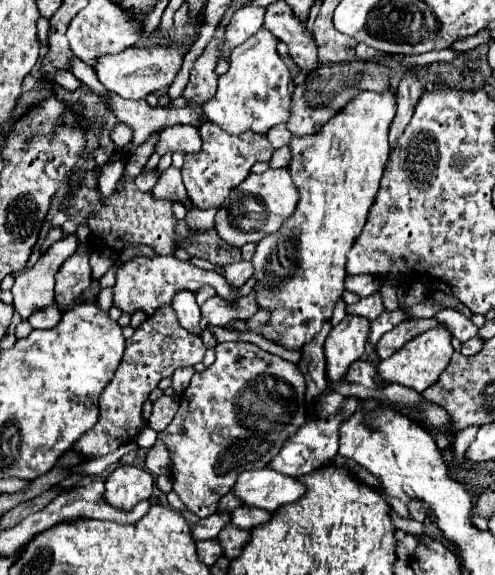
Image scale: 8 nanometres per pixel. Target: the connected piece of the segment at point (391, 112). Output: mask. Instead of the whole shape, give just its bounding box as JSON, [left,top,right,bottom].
[251,91,395,351]

